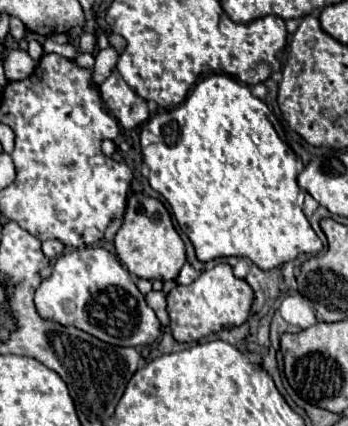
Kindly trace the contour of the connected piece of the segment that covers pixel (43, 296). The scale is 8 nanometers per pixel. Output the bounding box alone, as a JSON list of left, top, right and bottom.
[35,247,161,345]

